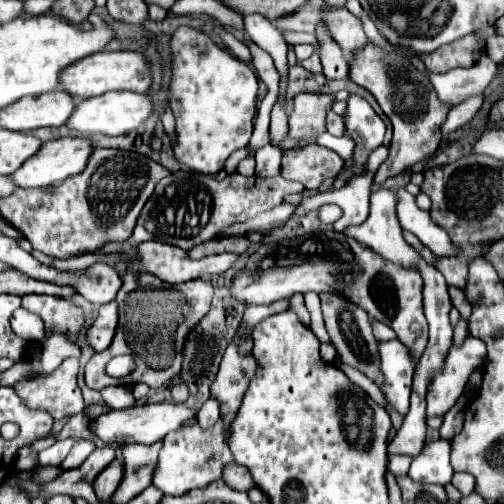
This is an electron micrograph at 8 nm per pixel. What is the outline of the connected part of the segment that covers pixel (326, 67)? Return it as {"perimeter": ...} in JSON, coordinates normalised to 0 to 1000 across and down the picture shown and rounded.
{"perimeter":[[[641,48],[629,52],[625,71],[629,71],[629,107],[637,115],[641,147],[649,155],[661,155],[661,159],[688,155],[692,151],[688,115],[685,115],[681,99],[669,91],[669,83],[653,71],[653,63],[649,63],[649,56]]]}

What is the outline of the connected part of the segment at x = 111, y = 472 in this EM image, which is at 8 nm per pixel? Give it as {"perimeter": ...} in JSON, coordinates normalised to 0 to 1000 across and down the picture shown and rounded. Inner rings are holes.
{"perimeter":[[[220,917],[185,956],[185,972],[192,980],[196,992],[212,992],[224,984],[224,976],[232,972],[236,956],[244,948],[244,925],[240,917]]]}

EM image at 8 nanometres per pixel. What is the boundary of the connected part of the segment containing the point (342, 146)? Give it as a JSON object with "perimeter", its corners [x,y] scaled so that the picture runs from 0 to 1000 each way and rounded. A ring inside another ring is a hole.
{"perimeter":[[[645,262],[645,266],[629,278],[629,286],[645,290],[645,294],[653,294],[653,298],[661,298],[661,302],[669,302],[681,317],[692,317],[692,313],[700,310],[700,290],[704,290],[696,274],[688,274],[688,270],[665,274],[665,270],[657,270],[653,262]]]}

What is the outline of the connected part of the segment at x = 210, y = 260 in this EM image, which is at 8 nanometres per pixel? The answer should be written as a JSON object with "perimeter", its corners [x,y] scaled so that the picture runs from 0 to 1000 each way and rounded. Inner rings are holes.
{"perimeter":[[[308,476],[268,484],[260,500],[276,516],[276,532],[304,540],[312,552],[351,563],[387,552],[415,556],[427,544],[438,544],[474,512],[470,504],[419,504],[399,516],[379,516],[367,496],[339,484],[315,484]]]}

